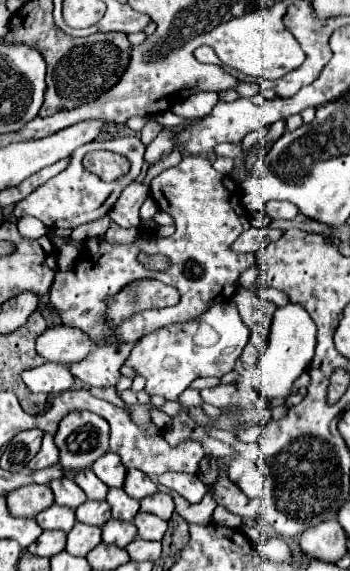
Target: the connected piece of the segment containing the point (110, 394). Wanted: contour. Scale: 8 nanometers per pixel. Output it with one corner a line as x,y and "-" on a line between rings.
93,387
90,389
90,392
98,398
101,398
103,400
106,400
112,404
115,404
116,406
119,406
121,408
126,408
127,404
119,398
118,395
116,395
116,389
105,389
105,388
99,388
99,387

